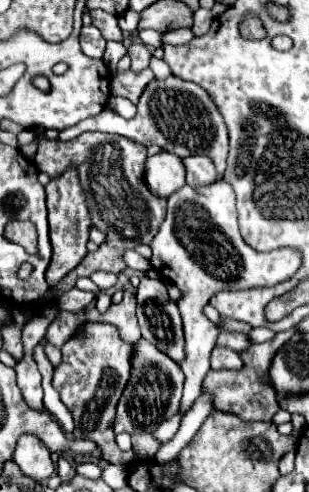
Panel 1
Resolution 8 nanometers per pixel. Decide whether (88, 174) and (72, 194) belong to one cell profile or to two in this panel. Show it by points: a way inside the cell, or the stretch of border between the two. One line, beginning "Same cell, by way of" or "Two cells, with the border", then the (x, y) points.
Two cells, with the border (52, 179), (62, 176), (70, 167), (76, 169), (80, 185), (84, 190), (85, 202), (88, 206), (92, 225)

